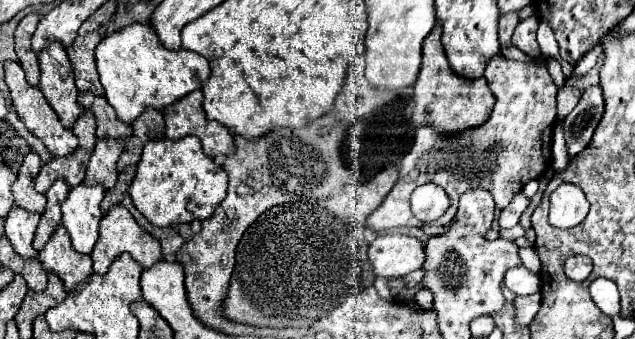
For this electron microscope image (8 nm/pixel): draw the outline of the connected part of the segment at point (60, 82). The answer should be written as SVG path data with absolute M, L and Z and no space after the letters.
M54 42L38 54L38 60L42 68L38 88L58 114L62 126L72 128L78 116L82 114L82 108L76 102L78 88L74 84L72 66L64 46L60 46L60 42Z

